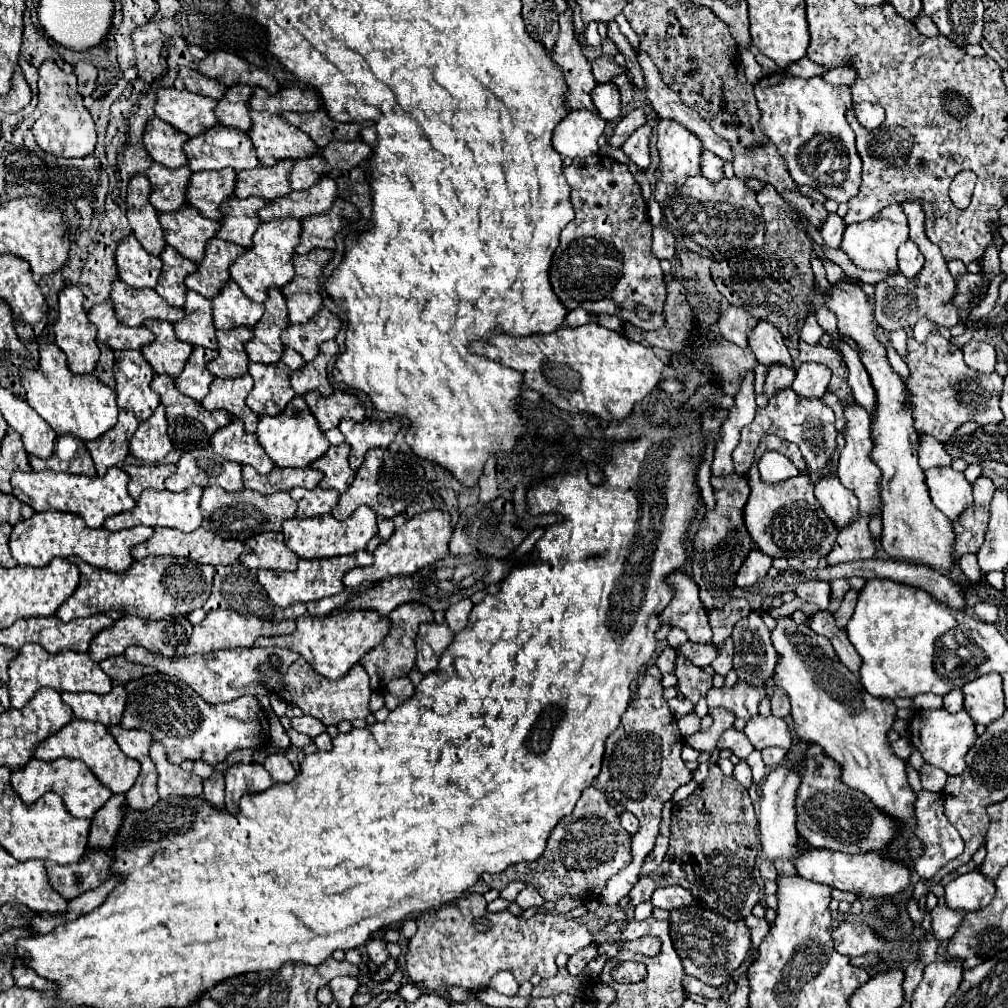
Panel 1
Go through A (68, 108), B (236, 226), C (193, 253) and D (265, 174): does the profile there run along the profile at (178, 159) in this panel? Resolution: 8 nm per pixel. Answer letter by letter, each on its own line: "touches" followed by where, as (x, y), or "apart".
A: apart
B: apart
C: apart
D: apart

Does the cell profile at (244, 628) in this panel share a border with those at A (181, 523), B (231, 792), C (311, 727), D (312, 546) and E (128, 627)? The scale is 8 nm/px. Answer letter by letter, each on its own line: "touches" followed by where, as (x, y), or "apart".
A: apart
B: apart
C: apart
D: apart
E: touches (188, 640)

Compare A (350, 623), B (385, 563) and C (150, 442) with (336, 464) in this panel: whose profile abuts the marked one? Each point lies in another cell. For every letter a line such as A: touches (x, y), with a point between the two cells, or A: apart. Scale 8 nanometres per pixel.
A: apart
B: apart
C: apart

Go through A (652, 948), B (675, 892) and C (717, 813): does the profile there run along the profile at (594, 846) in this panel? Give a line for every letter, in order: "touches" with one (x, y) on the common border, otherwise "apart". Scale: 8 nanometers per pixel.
A: apart
B: apart
C: apart

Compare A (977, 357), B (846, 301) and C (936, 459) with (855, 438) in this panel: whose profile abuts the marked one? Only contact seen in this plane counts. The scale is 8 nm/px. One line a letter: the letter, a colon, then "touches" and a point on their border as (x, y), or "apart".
A: apart
B: touches (875, 464)
C: apart

